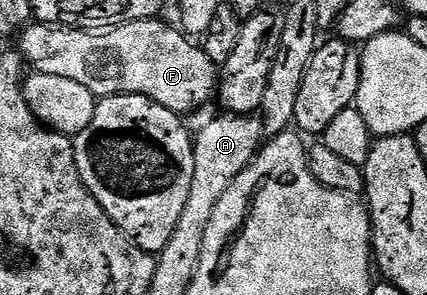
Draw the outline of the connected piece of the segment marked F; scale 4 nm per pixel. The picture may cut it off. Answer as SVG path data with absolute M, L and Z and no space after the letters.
M157 17L145 18L144 20L136 20L135 22L125 22L122 26L113 27L112 32L95 32L92 30L77 30L71 26L56 26L49 22L35 21L33 24L27 25L25 29L21 31L20 37L16 42L16 49L19 54L22 55L23 60L26 62L27 67L33 73L47 74L48 76L60 76L67 80L74 80L79 84L91 90L91 92L99 99L109 98L112 94L143 94L145 98L152 99L156 104L160 104L164 108L168 108L173 114L179 116L186 116L189 110L198 110L205 104L209 98L215 97L218 83L220 81L219 67L214 65L213 60L206 55L205 49L201 45L198 46L197 41L191 40L177 25L169 26L166 22L158 22Z

